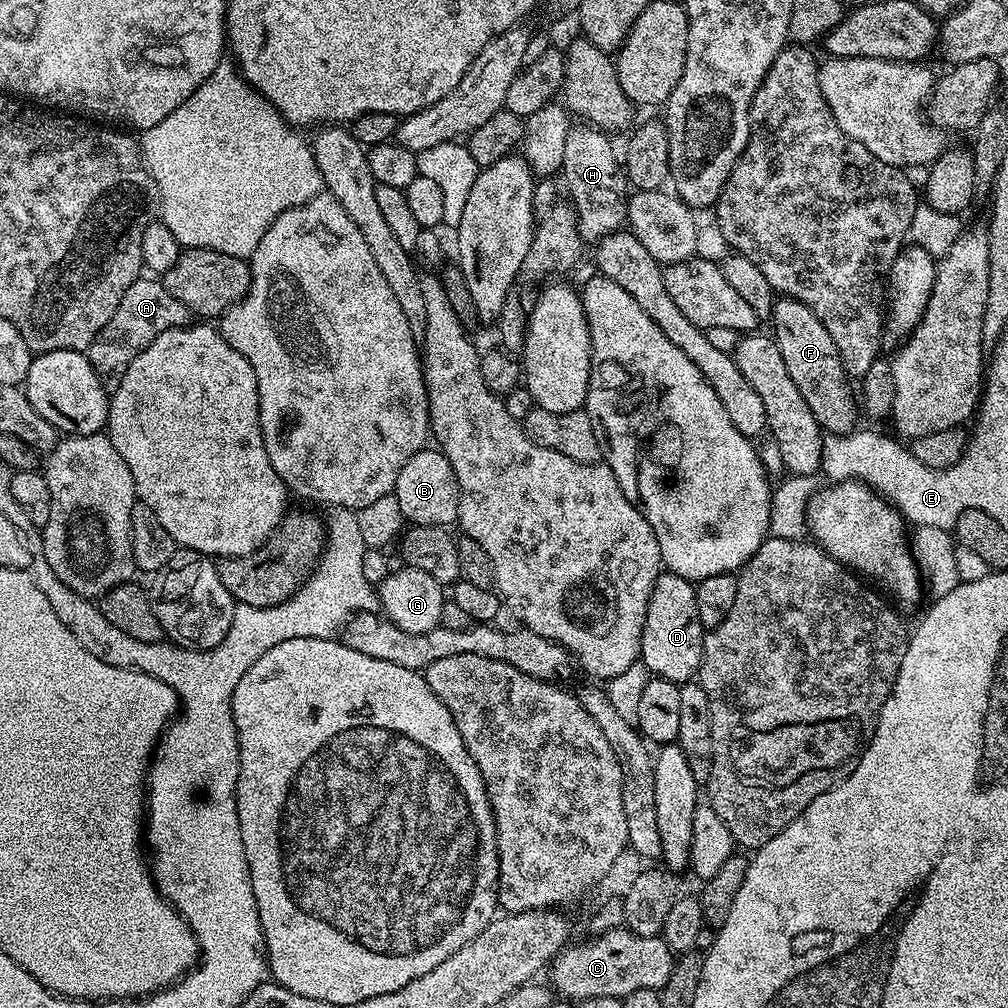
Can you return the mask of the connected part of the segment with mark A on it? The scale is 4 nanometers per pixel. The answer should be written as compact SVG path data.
M141 278L134 281L130 290L122 294L122 302L118 302L114 318L110 318L106 326L102 326L94 342L90 342L86 349L90 366L94 366L94 374L98 374L102 386L106 389L114 390L120 385L130 362L134 362L134 358L138 358L138 354L142 354L142 350L146 350L146 346L150 346L150 342L158 338L158 334L193 323L193 312L182 306L182 302L178 302L178 298L174 298L170 290L166 290L163 282L156 278L148 279L152 280Z

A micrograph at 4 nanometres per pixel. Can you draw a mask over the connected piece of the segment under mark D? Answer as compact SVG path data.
M661 571L646 606L646 622L642 630L640 659L649 673L678 685L689 683L700 670L705 631L698 618L696 584L673 572Z

